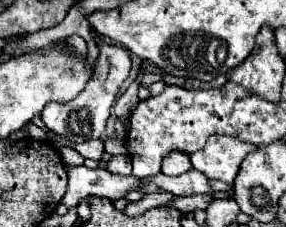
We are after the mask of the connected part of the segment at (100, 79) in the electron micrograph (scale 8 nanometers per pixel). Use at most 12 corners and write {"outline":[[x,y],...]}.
{"outline":[[103,43],[83,93],[49,103],[45,127],[75,143],[101,139],[119,87],[125,49]]}

